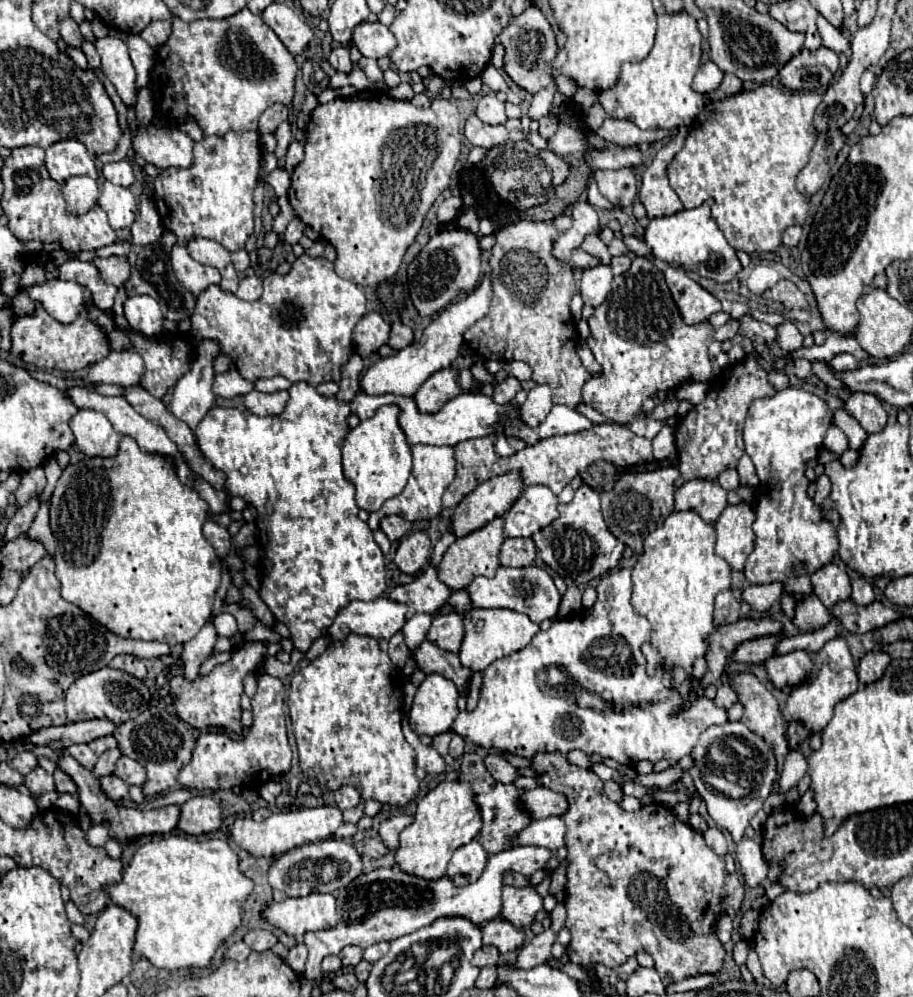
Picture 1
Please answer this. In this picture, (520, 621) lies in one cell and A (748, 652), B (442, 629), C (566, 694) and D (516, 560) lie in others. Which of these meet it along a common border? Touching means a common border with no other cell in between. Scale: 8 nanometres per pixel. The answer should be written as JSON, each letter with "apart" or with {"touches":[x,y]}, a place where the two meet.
{"A":"apart","B":{"touches":[463,633]},"C":{"touches":[513,652]},"D":"apart"}

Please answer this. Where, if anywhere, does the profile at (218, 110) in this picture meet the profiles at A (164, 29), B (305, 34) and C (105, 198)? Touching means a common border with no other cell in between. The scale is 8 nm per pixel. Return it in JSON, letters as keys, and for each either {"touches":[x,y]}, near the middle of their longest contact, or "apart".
{"A":{"touches":[168,37]},"B":{"touches":[277,35]},"C":"apart"}

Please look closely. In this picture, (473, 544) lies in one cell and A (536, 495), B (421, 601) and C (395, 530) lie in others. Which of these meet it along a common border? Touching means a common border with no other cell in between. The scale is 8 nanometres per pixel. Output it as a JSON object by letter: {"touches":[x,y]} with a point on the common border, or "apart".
{"A":{"touches":[503,528]},"B":{"touches":[442,581]},"C":"apart"}

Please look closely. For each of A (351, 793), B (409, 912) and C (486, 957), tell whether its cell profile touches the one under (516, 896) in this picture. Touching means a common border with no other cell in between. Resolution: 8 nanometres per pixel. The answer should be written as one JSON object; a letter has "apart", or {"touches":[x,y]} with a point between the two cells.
{"A":"apart","B":{"touches":[501,900]},"C":"apart"}

